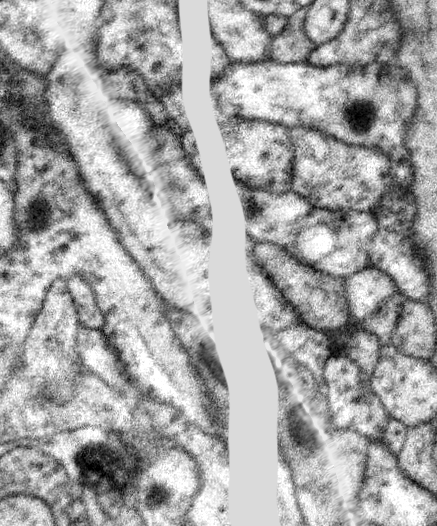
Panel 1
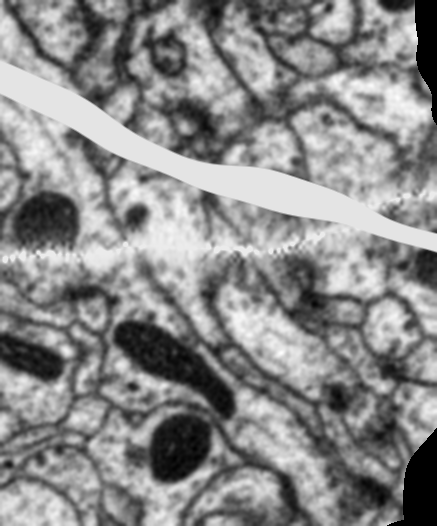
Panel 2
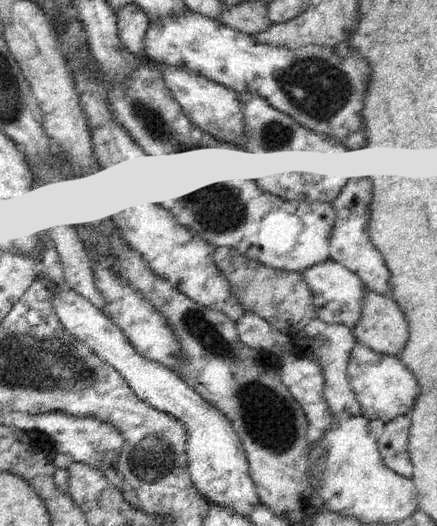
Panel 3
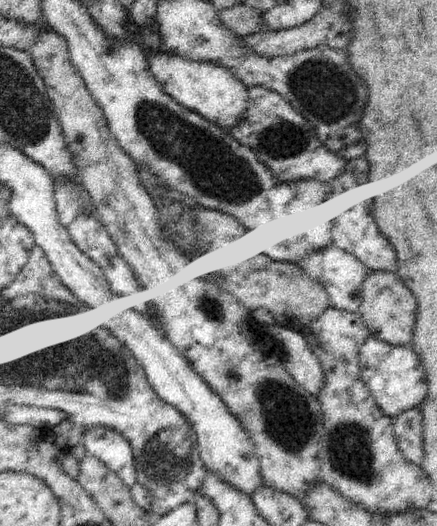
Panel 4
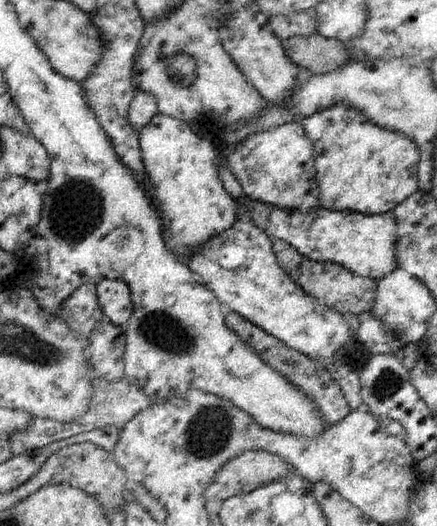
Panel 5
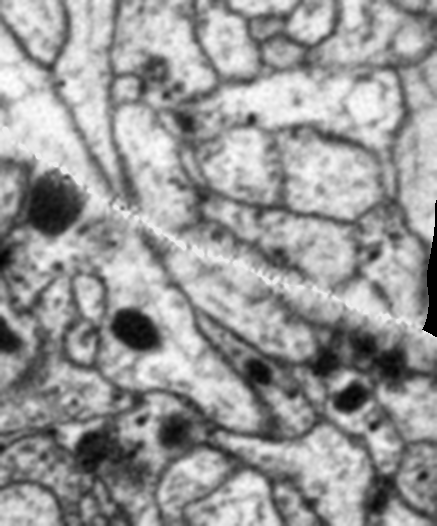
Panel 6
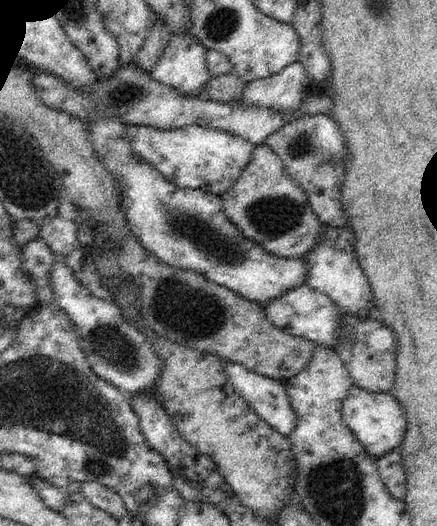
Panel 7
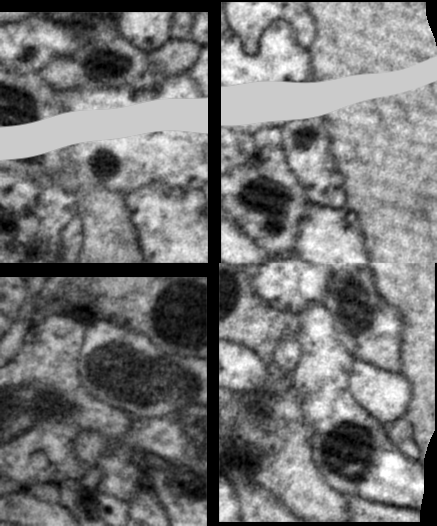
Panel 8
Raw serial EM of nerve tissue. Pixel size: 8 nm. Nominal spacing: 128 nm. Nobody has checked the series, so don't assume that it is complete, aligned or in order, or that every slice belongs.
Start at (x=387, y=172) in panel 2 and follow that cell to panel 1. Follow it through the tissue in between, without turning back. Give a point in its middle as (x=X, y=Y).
(x=332, y=175)

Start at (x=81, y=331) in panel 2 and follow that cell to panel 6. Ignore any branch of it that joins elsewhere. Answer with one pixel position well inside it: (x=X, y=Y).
(x=82, y=342)

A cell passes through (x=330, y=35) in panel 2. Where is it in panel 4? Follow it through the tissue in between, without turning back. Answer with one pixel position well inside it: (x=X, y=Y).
(x=305, y=6)

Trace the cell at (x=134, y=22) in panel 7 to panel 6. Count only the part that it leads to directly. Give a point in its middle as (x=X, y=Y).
(x=157, y=41)

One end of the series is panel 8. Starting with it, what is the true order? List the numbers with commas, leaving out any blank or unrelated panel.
8, 7, 4, 3, 1, 6, 5, 2

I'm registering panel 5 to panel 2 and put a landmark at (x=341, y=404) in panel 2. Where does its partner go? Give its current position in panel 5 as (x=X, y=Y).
(x=368, y=382)

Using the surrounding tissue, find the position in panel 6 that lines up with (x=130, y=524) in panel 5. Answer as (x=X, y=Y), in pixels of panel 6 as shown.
(x=89, y=520)

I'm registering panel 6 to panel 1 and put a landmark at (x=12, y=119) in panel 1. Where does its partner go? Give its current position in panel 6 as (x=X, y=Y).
(x=19, y=102)

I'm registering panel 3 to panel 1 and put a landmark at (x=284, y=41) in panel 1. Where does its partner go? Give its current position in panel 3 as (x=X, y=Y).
(x=256, y=16)

